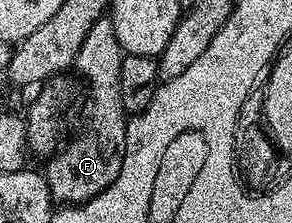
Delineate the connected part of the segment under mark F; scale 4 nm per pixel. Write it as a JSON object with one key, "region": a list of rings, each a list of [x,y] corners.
{"region":[[[107,17],[98,19],[81,43],[73,67],[87,82],[87,120],[68,147],[66,144],[46,160],[45,178],[56,204],[74,205],[97,197],[97,193],[113,185],[117,173],[121,171],[129,118],[121,101],[121,61],[124,54],[123,46],[117,41],[117,33],[113,33],[113,25]]]}

